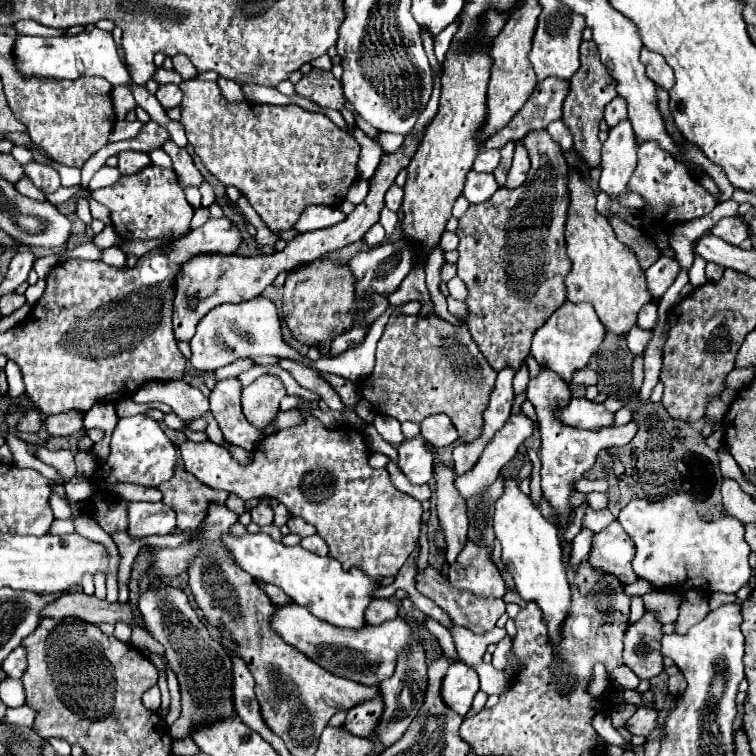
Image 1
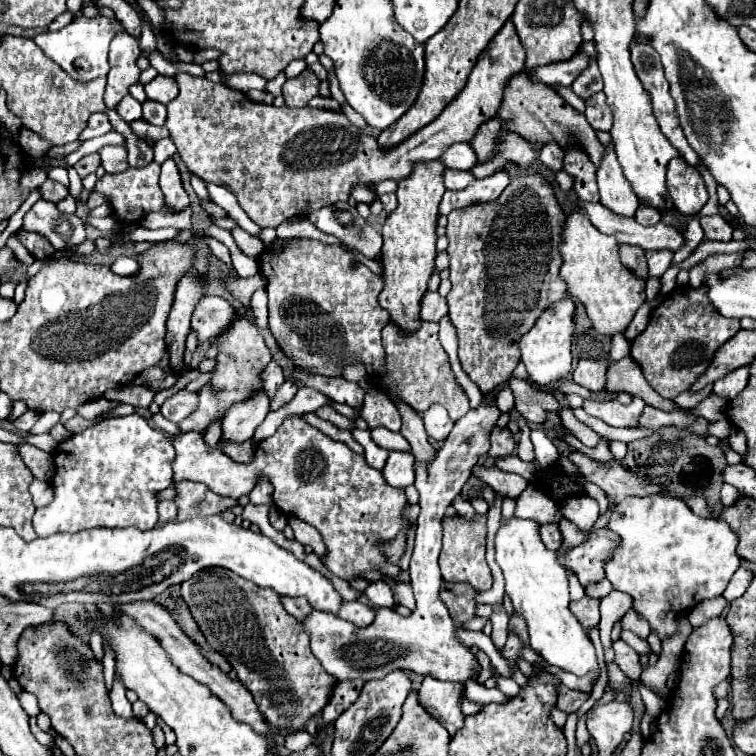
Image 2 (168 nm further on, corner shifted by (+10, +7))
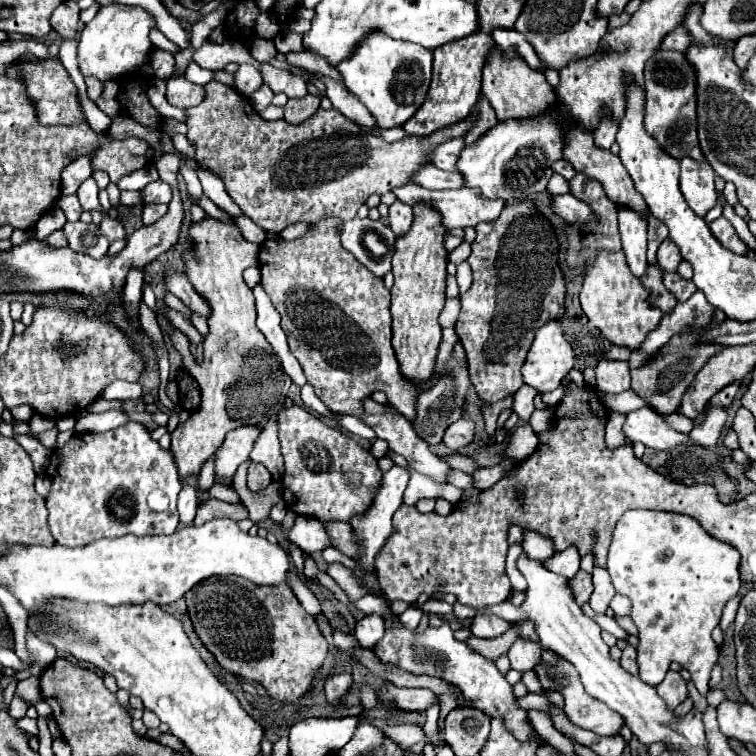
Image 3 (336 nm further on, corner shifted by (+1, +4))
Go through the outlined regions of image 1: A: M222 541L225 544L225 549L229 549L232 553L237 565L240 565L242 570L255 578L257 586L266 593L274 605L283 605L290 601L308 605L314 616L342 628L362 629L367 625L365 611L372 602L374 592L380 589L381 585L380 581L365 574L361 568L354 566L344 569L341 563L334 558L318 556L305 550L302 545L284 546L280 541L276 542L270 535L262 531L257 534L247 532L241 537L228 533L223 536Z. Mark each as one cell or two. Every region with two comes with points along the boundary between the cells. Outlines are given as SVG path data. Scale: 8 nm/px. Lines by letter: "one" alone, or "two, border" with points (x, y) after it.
A: two, border (256, 581), (267, 581), (279, 587), (291, 600)

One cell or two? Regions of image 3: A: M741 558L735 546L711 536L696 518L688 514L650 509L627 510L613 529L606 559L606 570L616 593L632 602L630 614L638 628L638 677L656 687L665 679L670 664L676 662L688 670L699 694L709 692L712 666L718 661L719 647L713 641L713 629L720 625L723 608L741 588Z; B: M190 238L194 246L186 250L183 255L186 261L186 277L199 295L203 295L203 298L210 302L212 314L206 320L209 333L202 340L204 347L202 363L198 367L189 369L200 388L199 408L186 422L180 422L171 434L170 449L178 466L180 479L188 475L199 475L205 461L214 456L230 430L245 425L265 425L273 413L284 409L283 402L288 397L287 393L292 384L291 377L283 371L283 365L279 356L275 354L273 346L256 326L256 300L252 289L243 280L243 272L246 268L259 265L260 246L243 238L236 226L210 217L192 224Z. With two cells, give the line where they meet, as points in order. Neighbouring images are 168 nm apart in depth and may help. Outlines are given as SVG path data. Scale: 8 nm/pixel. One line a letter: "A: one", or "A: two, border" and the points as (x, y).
A: one
B: one

